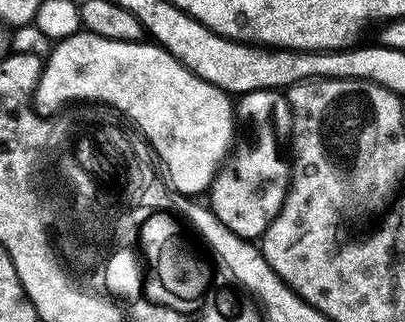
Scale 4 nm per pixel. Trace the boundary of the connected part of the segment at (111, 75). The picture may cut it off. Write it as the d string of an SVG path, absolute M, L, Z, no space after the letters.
M82 29L67 38L58 40L46 56L39 84L35 86L33 106L40 116L47 116L52 109L61 109L65 101L75 103L80 99L94 101L106 97L120 104L138 118L141 133L153 141L153 149L163 162L171 186L183 197L199 197L206 192L215 175L226 160L237 130L232 96L220 87L209 85L197 77L181 61L177 61L165 48L154 41L109 41L109 37L97 37Z

